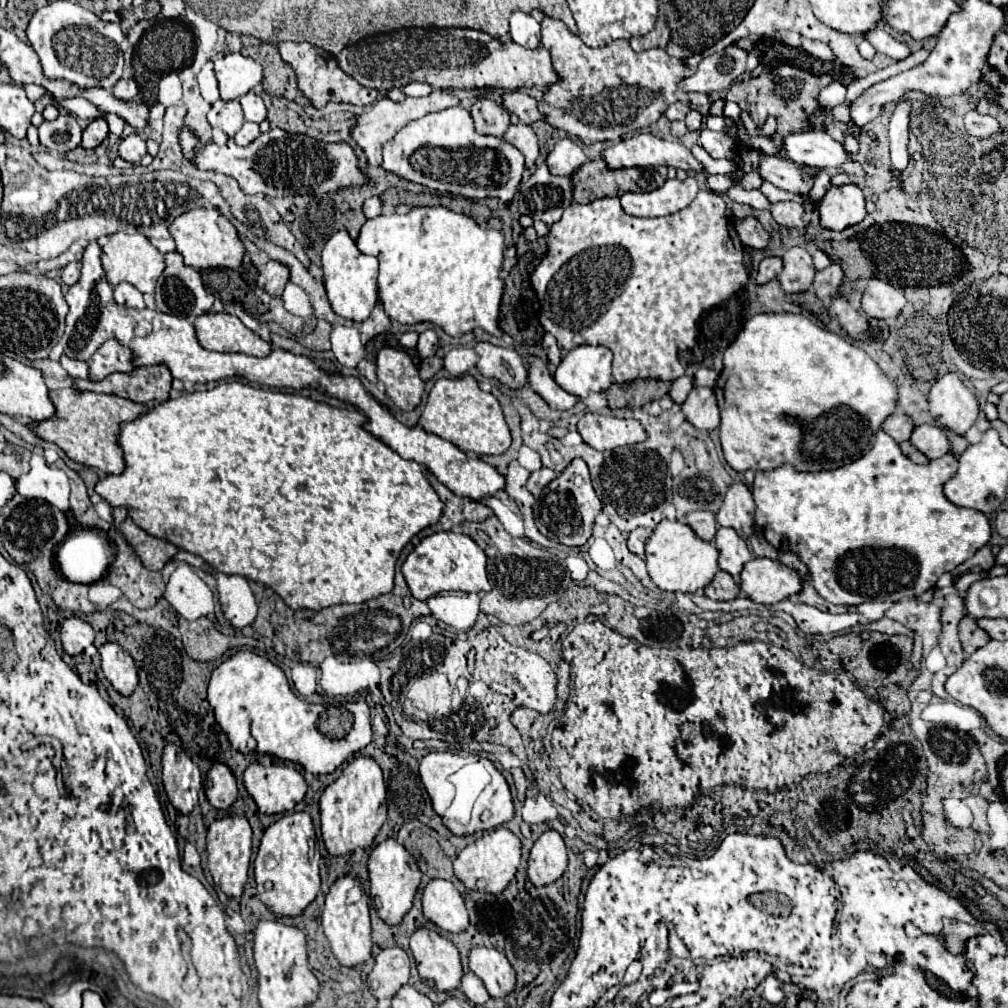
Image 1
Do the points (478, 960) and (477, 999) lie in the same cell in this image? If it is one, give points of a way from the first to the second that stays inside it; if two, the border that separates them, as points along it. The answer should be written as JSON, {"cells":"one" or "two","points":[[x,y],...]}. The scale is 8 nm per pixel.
{"cells":"two","points":[[469,970],[482,979],[491,998]]}

